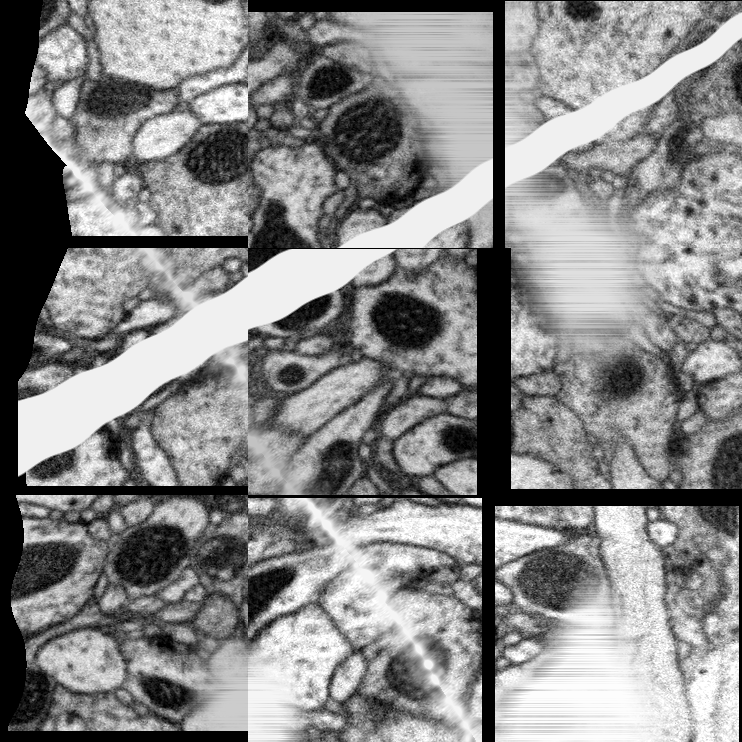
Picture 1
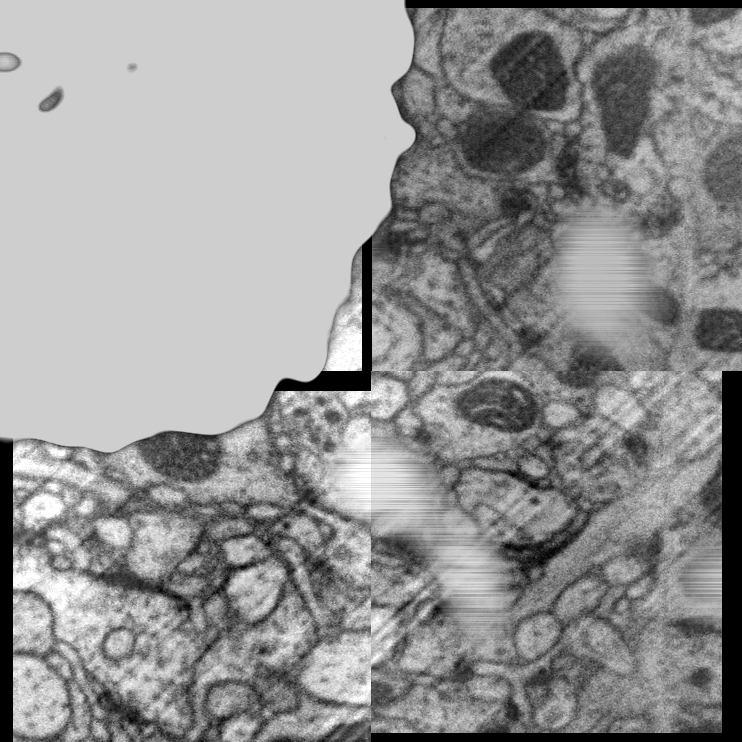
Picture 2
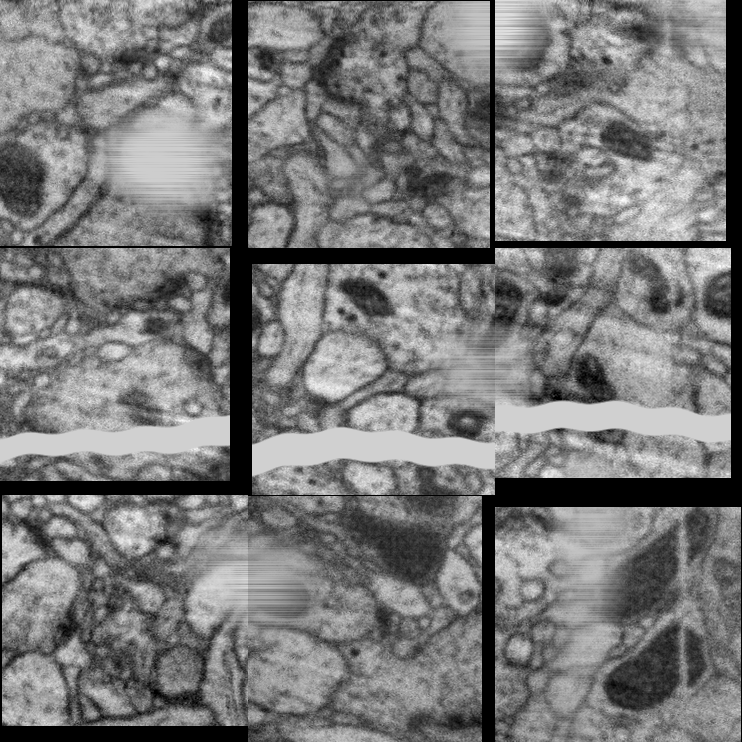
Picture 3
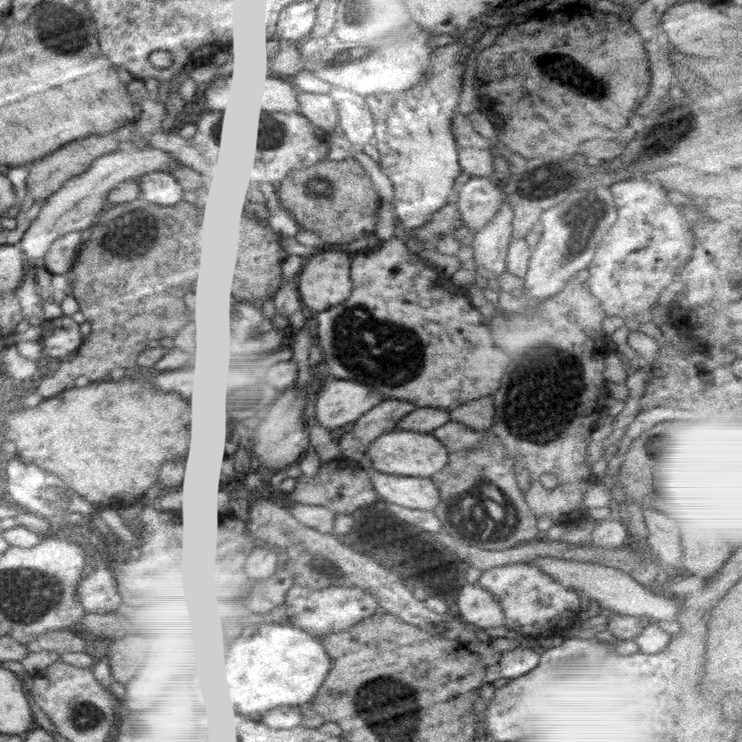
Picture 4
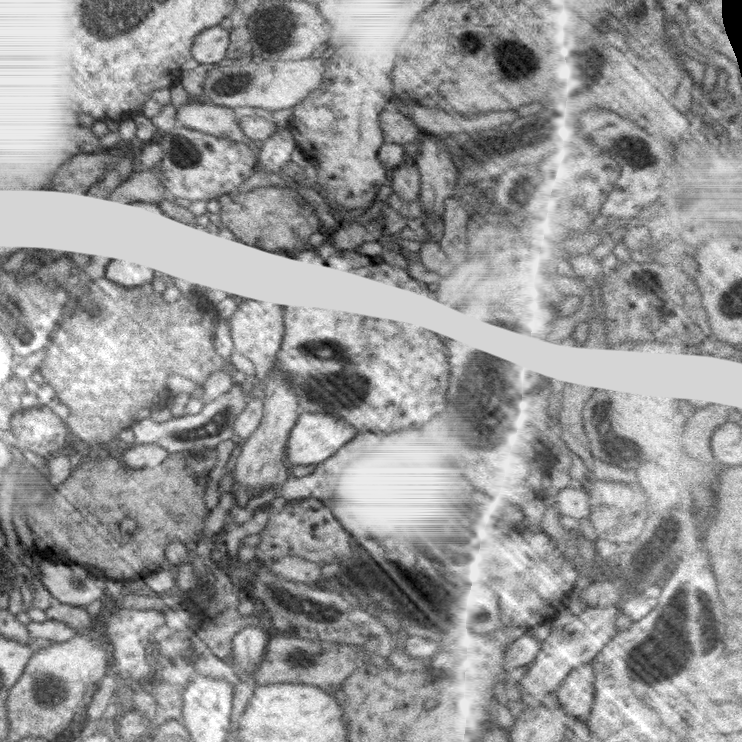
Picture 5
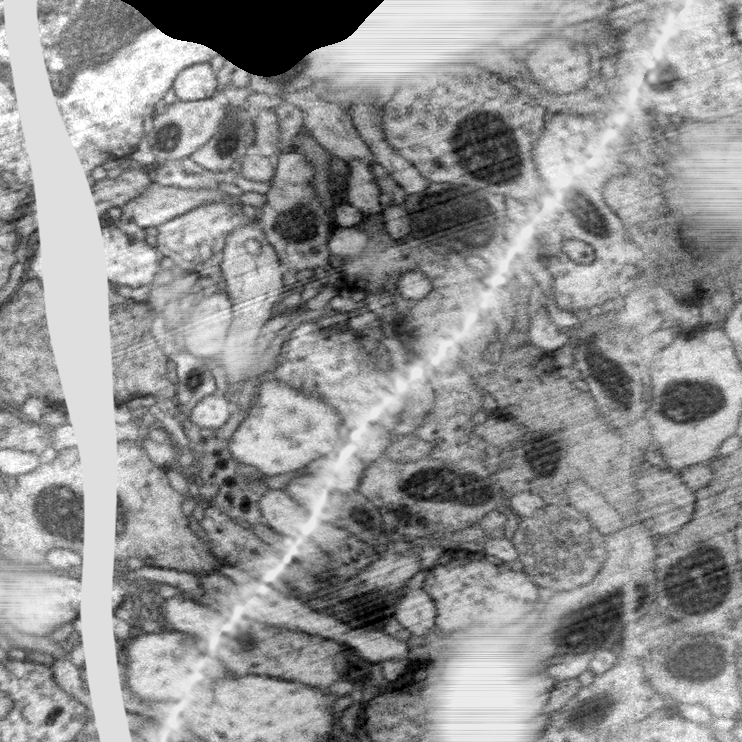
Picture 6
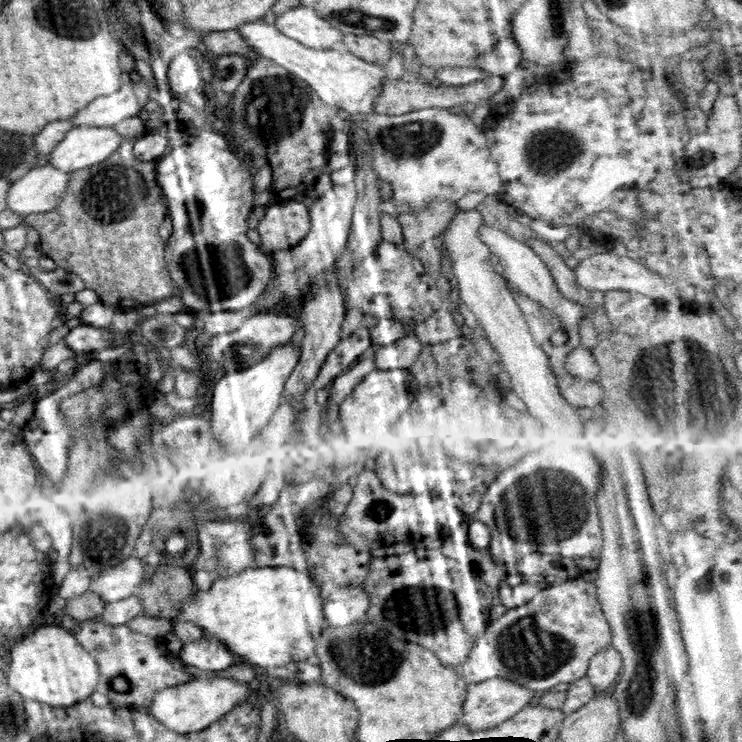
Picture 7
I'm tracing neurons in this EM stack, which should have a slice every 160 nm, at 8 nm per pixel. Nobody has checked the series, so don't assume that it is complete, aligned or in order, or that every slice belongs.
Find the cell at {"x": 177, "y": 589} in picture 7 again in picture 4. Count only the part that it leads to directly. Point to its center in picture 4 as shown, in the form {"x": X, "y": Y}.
{"x": 128, "y": 653}

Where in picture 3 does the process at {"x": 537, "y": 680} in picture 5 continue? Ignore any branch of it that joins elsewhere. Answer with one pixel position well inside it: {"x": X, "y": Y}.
{"x": 589, "y": 645}

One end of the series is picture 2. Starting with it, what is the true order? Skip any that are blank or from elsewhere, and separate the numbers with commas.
2, 6, 3, 5, 4, 1, 7

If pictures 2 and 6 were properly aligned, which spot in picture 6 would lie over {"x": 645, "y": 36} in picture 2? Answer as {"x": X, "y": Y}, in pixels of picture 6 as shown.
{"x": 596, "y": 117}

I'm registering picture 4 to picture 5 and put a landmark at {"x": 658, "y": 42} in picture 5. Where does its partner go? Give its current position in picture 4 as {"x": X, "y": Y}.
{"x": 736, "y": 121}

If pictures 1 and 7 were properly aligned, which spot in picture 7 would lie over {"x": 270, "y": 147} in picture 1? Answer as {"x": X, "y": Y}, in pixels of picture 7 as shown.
{"x": 174, "y": 153}

